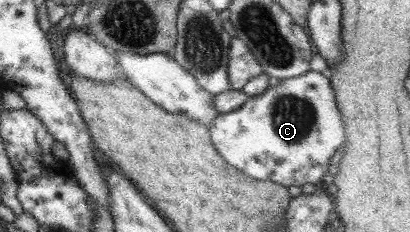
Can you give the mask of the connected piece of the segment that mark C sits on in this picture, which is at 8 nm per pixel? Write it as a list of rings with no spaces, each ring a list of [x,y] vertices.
[[[309,71],[297,77],[280,80],[263,94],[248,97],[243,106],[227,114],[220,113],[209,124],[209,135],[217,152],[231,166],[258,181],[271,181],[286,187],[314,184],[324,186],[330,179],[339,152],[345,144],[345,124],[339,112],[330,77]]]

